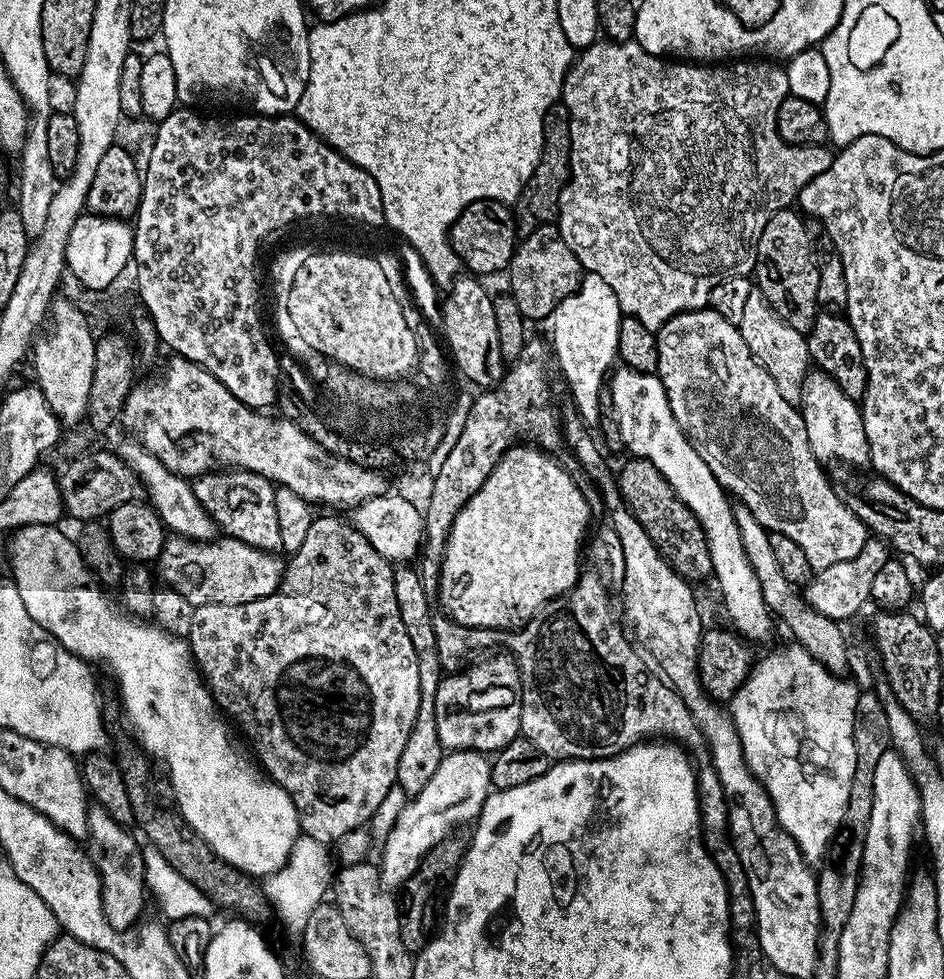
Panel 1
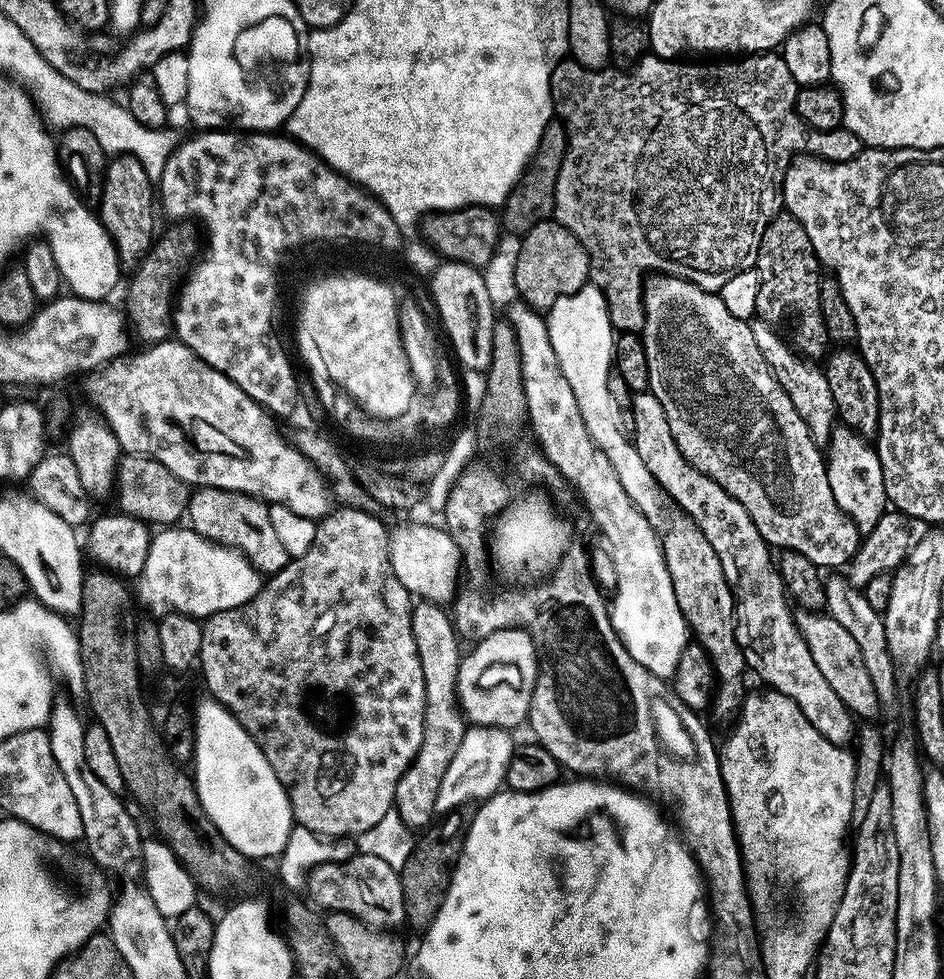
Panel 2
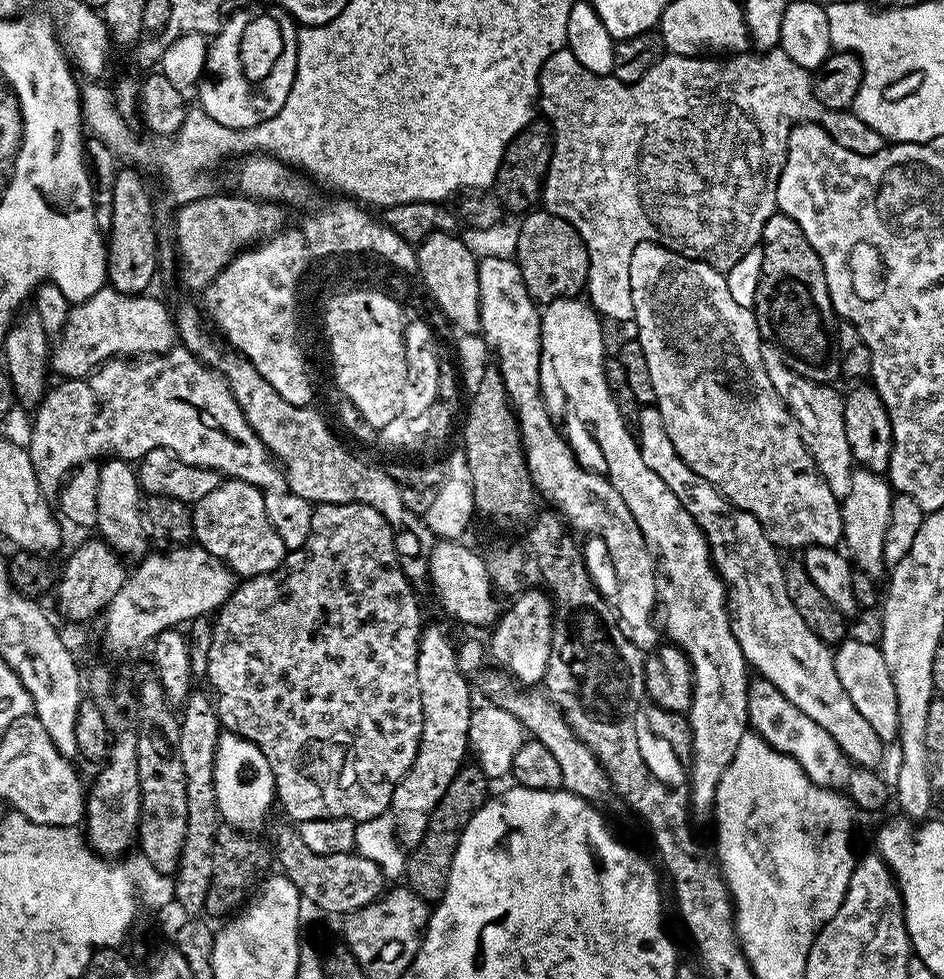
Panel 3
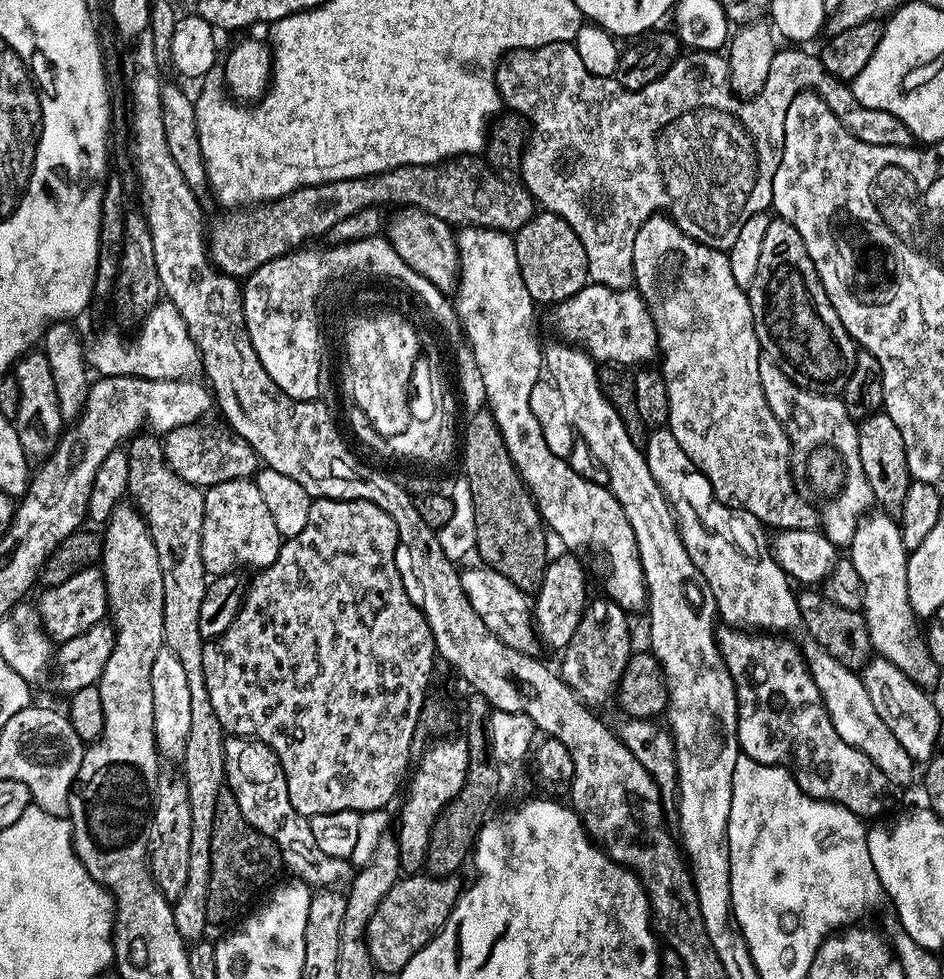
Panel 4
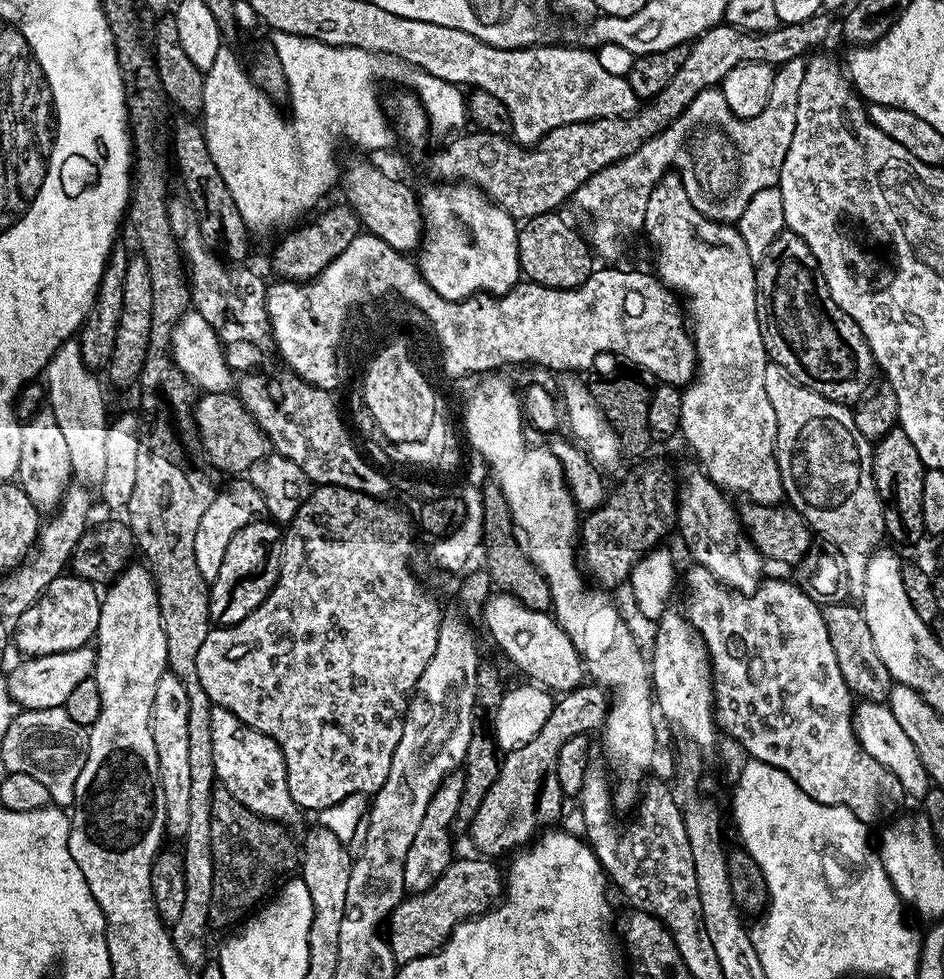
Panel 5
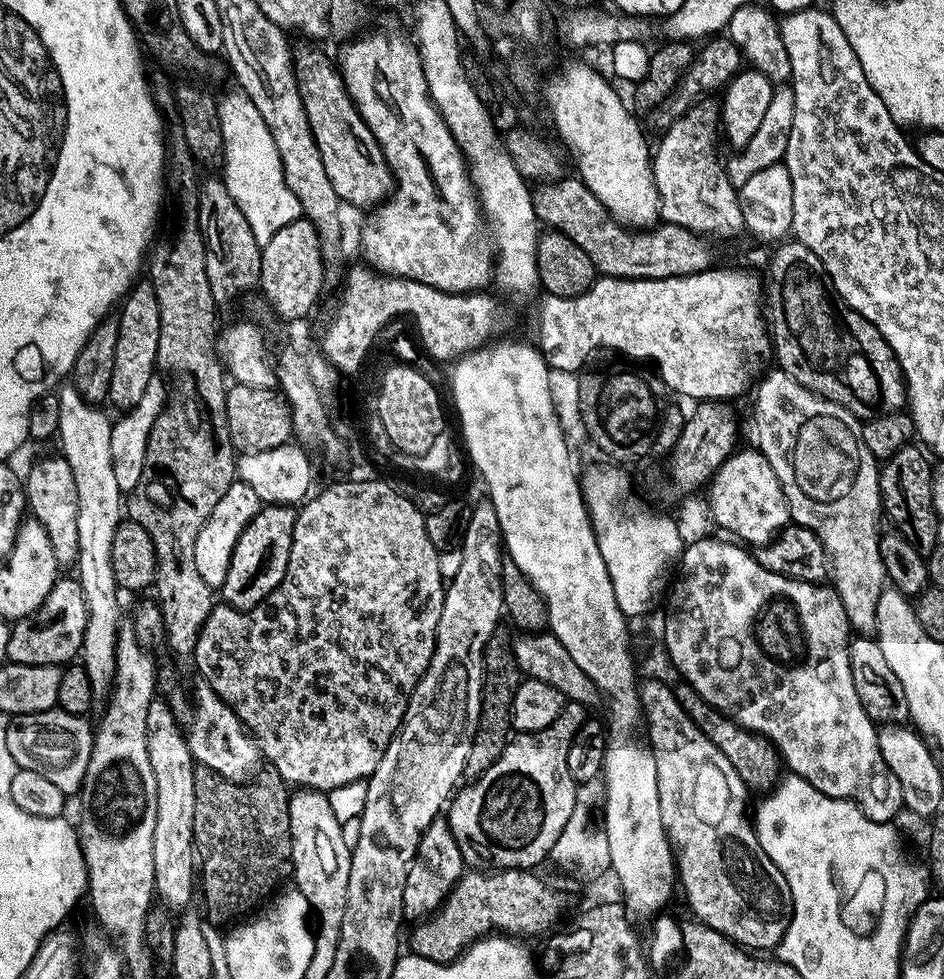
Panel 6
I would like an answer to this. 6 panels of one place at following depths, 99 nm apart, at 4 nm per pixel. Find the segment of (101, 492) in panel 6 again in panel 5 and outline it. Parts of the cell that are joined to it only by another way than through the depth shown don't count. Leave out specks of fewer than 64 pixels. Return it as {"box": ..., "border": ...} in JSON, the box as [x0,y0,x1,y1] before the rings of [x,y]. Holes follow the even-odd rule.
{"box":[42,340,108,486],"border":[[[67,340],[50,358],[42,373],[46,385],[46,404],[51,408],[54,418],[58,418],[58,427],[66,438],[70,449],[70,462],[75,479],[81,485],[98,486],[106,475],[106,434],[108,424],[104,410],[104,392],[100,389],[100,380],[95,371],[82,362],[80,341]]]}

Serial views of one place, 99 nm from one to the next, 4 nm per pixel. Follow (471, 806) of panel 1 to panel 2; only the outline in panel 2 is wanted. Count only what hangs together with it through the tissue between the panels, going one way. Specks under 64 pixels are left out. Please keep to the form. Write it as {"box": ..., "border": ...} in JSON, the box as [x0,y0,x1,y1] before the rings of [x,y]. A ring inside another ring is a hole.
{"box":[436,726,514,814],"border":[[[475,726],[465,727],[464,737],[462,742],[458,742],[458,750],[454,750],[454,756],[450,758],[450,764],[446,766],[446,772],[442,774],[442,780],[438,786],[436,794],[436,809],[437,813],[448,812],[444,814],[452,814],[455,808],[463,806],[467,800],[476,800],[475,802],[483,802],[489,796],[496,795],[501,791],[504,784],[504,775],[508,769],[508,762],[512,757],[512,749],[514,747],[513,733],[506,728],[491,728],[490,726]]]}

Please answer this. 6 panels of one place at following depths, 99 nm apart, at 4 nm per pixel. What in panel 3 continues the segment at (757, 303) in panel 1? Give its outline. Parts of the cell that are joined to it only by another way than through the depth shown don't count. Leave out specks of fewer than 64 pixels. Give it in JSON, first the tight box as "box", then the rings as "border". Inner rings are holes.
{"box":[762,343,854,498],"border":[[[762,343],[762,362],[766,366],[766,374],[770,374],[770,382],[774,382],[774,390],[782,398],[782,402],[792,410],[800,431],[803,433],[804,443],[808,445],[808,453],[812,455],[812,461],[816,463],[818,474],[830,486],[830,490],[837,498],[843,498],[850,490],[850,478],[854,471],[854,461],[852,459],[852,447],[850,442],[846,442],[846,422],[844,421],[844,402],[841,393],[835,392],[835,387],[827,384],[815,384],[814,381],[802,378],[780,357],[780,352],[773,344]]]}

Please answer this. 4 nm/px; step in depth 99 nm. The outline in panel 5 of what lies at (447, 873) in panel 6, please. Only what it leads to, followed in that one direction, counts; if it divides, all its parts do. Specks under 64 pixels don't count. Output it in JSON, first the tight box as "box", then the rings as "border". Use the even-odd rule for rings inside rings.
{"box":[402,771,463,894],"border":[[[463,771],[451,772],[438,786],[430,806],[426,806],[426,814],[423,815],[422,822],[418,826],[418,834],[414,834],[414,842],[410,842],[410,850],[406,850],[404,869],[402,870],[405,893],[415,894],[430,890],[430,886],[434,886],[434,882],[438,882],[441,874],[452,865],[454,859],[452,836],[454,837],[456,815],[458,806],[462,802],[463,793]]]}

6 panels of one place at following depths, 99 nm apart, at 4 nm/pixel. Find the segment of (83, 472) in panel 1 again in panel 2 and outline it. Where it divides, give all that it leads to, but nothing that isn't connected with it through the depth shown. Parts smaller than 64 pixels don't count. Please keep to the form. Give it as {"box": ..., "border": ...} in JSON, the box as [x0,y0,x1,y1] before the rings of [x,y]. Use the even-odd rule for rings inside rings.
{"box":[114,453,189,526],"border":[[[138,453],[121,455],[120,464],[116,468],[116,487],[114,489],[115,507],[119,511],[127,512],[130,516],[136,516],[139,520],[145,521],[152,526],[172,526],[179,521],[176,520],[179,516],[181,519],[185,515],[189,495],[189,485],[175,477],[166,466],[156,461],[154,457]]]}

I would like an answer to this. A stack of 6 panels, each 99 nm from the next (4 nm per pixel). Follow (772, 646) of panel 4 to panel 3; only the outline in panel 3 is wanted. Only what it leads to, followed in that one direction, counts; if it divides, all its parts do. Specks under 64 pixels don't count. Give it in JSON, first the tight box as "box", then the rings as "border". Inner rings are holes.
{"box":[748,678,890,812],"border":[[[756,678],[748,685],[748,722],[751,731],[761,736],[774,750],[794,758],[798,766],[819,788],[843,790],[857,809],[876,812],[890,800],[890,788],[873,769],[862,768],[852,763],[847,754],[834,742],[834,738],[814,718],[806,718],[794,702],[790,702],[768,680]]]}

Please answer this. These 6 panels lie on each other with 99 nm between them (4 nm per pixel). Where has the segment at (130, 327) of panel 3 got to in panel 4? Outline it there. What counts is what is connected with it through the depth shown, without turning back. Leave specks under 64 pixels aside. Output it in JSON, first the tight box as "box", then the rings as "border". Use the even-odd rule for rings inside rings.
{"box":[85,300,202,381],"border":[[[161,300],[139,323],[138,332],[128,342],[114,330],[104,330],[85,345],[85,363],[99,377],[138,377],[148,380],[172,381],[195,379],[202,370],[200,352],[190,338],[185,319],[178,308]]]}

